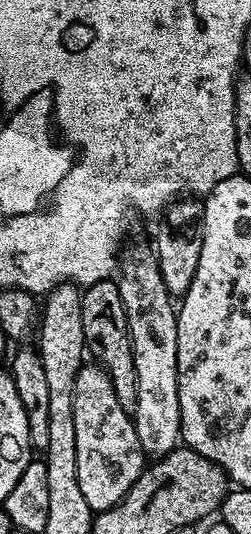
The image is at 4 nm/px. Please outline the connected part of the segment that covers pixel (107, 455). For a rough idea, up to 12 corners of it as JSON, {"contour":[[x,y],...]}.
{"contour":[[101,365],[75,377],[79,489],[95,513],[147,466]]}

